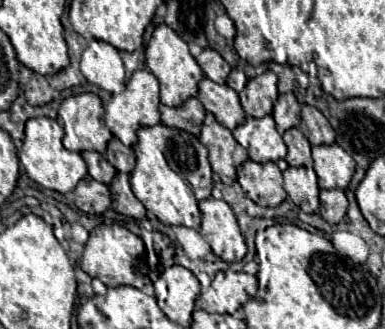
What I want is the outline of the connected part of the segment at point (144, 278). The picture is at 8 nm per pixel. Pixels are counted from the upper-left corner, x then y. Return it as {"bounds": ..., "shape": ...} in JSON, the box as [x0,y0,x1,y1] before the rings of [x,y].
{"bounds":[81,225,149,291],"shape":[[[97,225],[89,233],[89,241],[85,243],[85,251],[81,255],[81,269],[89,277],[101,279],[107,287],[117,287],[117,285],[131,285],[141,291],[149,289],[149,267],[147,267],[147,255],[145,255],[145,245],[141,237],[133,235],[129,229],[121,225]]]}

